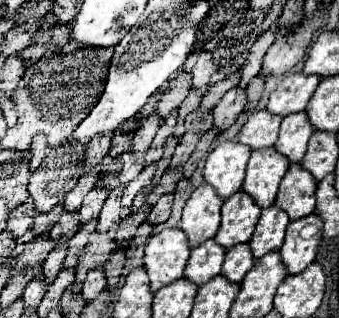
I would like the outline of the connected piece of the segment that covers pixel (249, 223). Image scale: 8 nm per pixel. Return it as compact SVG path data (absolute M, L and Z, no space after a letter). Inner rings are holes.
M236 191L222 205L222 225L214 237L216 243L230 249L236 243L250 241L260 211L262 209L256 205L256 201L252 201L252 197L248 197L248 193Z

